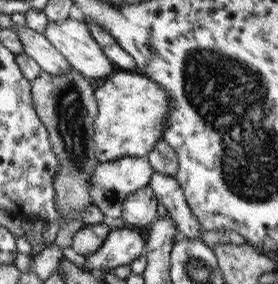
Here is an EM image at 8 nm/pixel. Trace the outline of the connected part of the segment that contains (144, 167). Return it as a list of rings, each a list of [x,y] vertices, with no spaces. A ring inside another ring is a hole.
[[[122,157],[115,161],[107,163],[97,162],[91,180],[89,180],[89,195],[93,199],[93,205],[109,219],[119,218],[122,215],[123,205],[127,197],[139,189],[146,188],[150,185],[150,181],[154,175],[153,166],[146,157]]]

